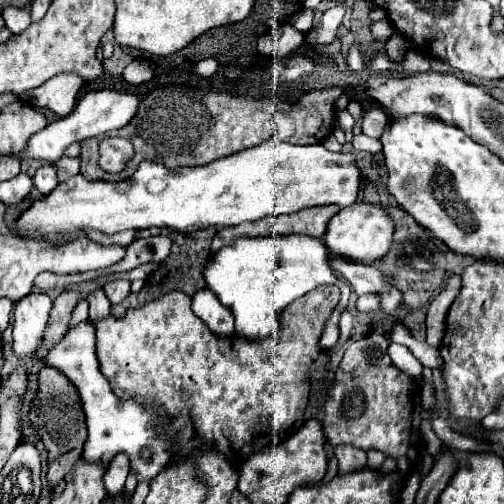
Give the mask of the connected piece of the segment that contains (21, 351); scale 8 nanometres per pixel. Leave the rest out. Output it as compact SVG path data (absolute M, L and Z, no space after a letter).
M31 292L15 302L13 308L13 352L17 358L33 358L41 346L51 310L51 298L45 292Z

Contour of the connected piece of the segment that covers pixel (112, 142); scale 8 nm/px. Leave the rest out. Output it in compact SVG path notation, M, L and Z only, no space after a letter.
M115 136L99 142L99 166L105 172L111 174L121 172L127 166L127 162L133 158L133 154L135 154L133 144L127 142L125 138Z

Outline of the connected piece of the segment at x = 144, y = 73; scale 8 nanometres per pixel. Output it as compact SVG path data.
M135 60L131 62L125 72L123 72L123 78L129 82L129 84L141 84L141 82L147 82L151 80L153 72L151 72L151 66L147 60Z

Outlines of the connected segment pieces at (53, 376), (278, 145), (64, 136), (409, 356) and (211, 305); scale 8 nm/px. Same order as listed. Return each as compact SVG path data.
M47 366L39 372L39 392L33 400L29 422L37 430L37 434L43 438L43 446L49 452L47 478L49 478L51 488L55 488L59 480L63 480L65 474L71 472L77 458L81 458L83 444L87 440L87 424L85 424L85 414L83 414L79 392L67 380L67 376L61 374L57 368Z
M271 138L259 146L235 152L233 156L225 156L207 166L195 168L177 168L169 170L163 164L143 160L135 174L129 180L121 182L87 182L81 174L69 178L59 184L55 192L47 198L39 198L31 204L29 210L23 212L21 220L15 226L17 234L27 236L43 236L51 238L53 234L67 234L87 228L97 228L107 234L115 234L121 230L141 230L141 228L169 228L177 232L193 232L207 226L237 226L243 222L255 222L267 216L291 214L303 208L327 206L335 204L339 208L347 208L357 202L361 172L357 168L357 156L351 152L329 152L323 144L291 144L277 138Z
M97 90L97 92L87 92L75 106L75 110L65 116L59 118L57 122L45 126L39 134L35 134L31 138L31 142L27 144L27 150L23 150L23 154L19 154L17 158L35 158L35 160L47 160L47 162L57 162L65 148L73 142L81 142L85 138L91 136L99 136L111 130L119 130L123 126L129 124L129 120L137 114L137 108L141 104L141 98L135 94L127 94L127 92L117 92L117 90Z
M391 342L389 344L389 356L391 360L395 362L395 366L407 374L411 374L411 378L419 378L421 372L423 372L423 366L421 362L413 356L413 352L403 346L403 344L397 344L397 342Z
M203 288L203 290L195 292L195 296L193 296L193 312L217 336L235 334L235 328L233 328L235 318L231 314L231 310L227 310L209 288Z

